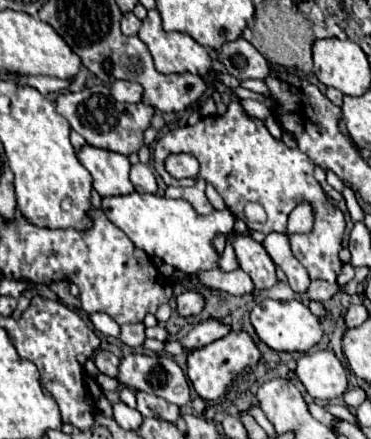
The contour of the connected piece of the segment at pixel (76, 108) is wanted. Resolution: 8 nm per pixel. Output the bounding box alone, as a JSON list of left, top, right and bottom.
[55,86,153,156]

